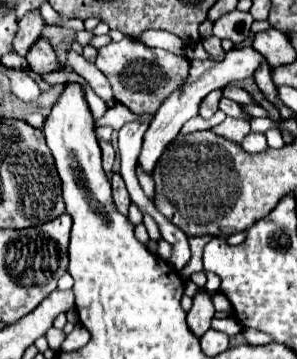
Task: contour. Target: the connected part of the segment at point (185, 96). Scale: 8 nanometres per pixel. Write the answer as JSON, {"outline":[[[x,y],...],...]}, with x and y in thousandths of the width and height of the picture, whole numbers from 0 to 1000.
{"outline":[[[825,128],[825,134],[778,134],[758,162],[744,173],[710,173],[710,167],[643,167],[643,195],[636,195],[636,217],[623,228],[623,240],[596,256],[582,256],[549,290],[542,301],[529,306],[529,318],[515,323],[502,357],[495,357],[495,373],[481,384],[481,412],[475,412],[475,435],[468,435],[468,462],[488,485],[508,490],[508,474],[522,474],[522,457],[535,451],[535,440],[549,435],[549,418],[562,418],[562,407],[576,401],[576,390],[603,373],[609,351],[663,323],[670,312],[670,290],[677,279],[731,251],[731,245],[758,245],[771,228],[791,228],[791,223],[818,223],[818,217],[845,217],[859,206],[859,195],[879,184],[879,178],[899,178],[899,162],[872,156],[859,134],[845,128]]]}

